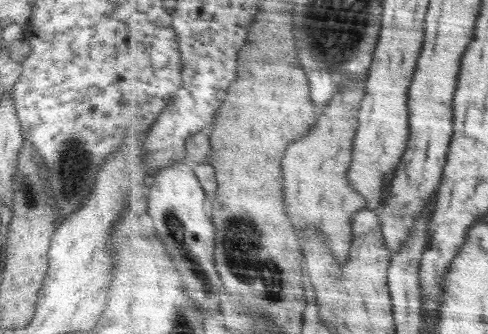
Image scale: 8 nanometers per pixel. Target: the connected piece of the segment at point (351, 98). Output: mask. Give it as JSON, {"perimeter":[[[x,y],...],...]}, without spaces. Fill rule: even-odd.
{"perimeter":[[[367,80],[348,84],[346,90],[342,90],[340,96],[334,98],[334,104],[330,104],[330,108],[320,116],[318,128],[314,128],[310,136],[296,140],[286,154],[286,194],[290,216],[294,218],[300,234],[308,226],[322,228],[328,234],[340,262],[346,262],[352,250],[352,218],[368,206],[366,198],[352,186],[349,175],[354,158],[354,138],[360,128],[360,108],[368,94],[367,86]]]}

